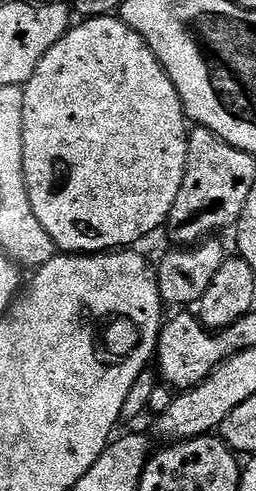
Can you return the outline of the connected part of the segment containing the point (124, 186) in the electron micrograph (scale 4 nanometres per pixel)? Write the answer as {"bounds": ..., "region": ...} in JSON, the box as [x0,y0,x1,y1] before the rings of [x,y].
{"bounds":[23,18,188,254],"region":[[[87,18],[76,26],[68,27],[64,36],[41,58],[37,70],[23,88],[23,184],[27,187],[26,203],[30,204],[35,220],[43,227],[44,233],[56,244],[63,254],[106,254],[112,250],[127,250],[138,240],[151,236],[166,225],[167,217],[181,188],[185,170],[188,141],[183,141],[185,116],[180,101],[173,91],[166,75],[155,73],[156,65],[146,56],[136,37],[118,19]]]}

